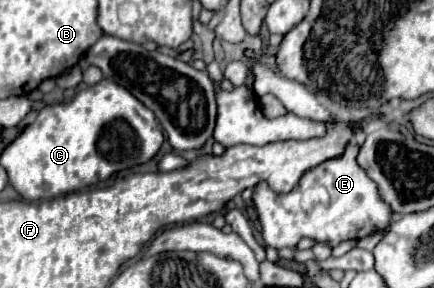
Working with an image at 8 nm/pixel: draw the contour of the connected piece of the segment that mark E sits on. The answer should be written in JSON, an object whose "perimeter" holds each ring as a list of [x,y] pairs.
{"perimeter":[[[349,143],[342,157],[330,159],[306,171],[300,179],[300,185],[296,185],[290,193],[274,193],[268,183],[254,187],[254,205],[262,223],[262,237],[266,247],[296,247],[296,243],[304,237],[336,247],[342,241],[362,239],[386,229],[394,213],[380,199],[376,185],[358,165],[358,152],[359,147]]]}

